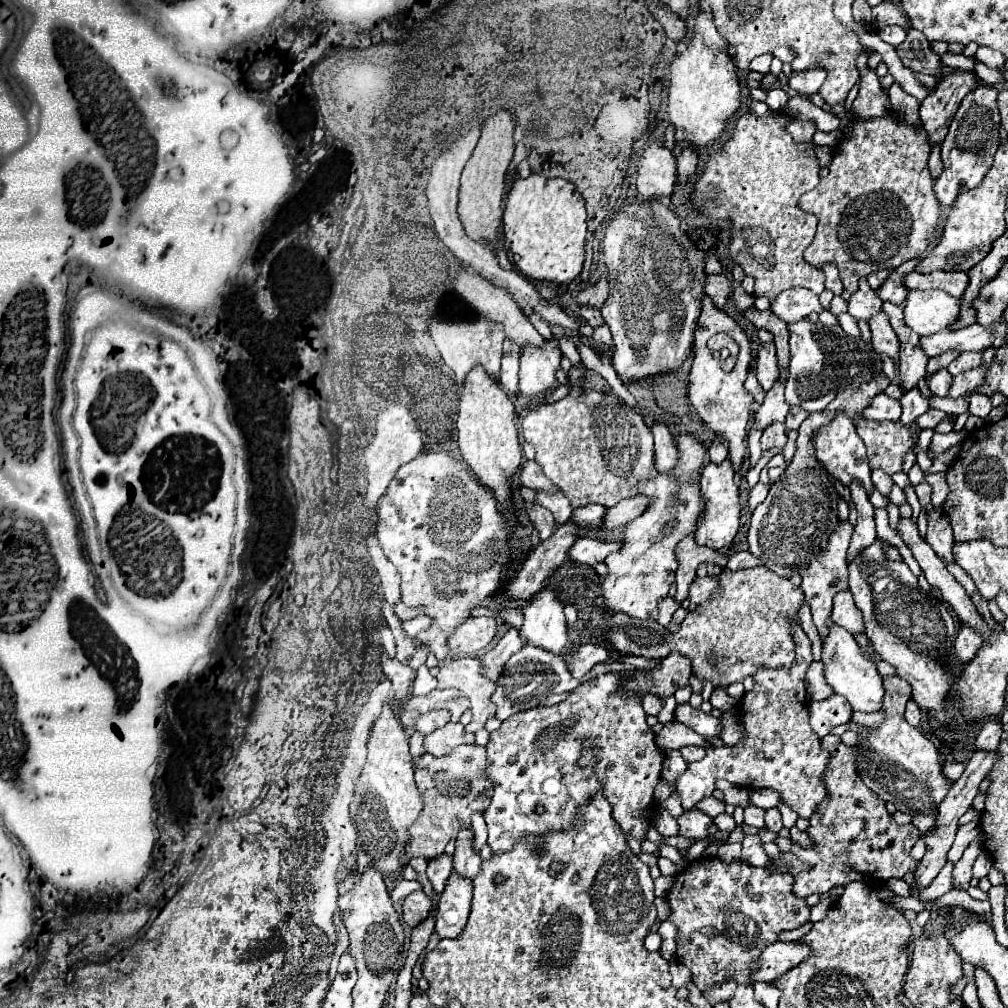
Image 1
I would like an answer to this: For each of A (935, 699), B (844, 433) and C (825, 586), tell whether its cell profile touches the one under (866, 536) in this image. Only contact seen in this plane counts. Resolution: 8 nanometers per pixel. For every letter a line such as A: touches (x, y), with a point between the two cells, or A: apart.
A: touches (862, 551)
B: touches (860, 484)
C: touches (849, 545)

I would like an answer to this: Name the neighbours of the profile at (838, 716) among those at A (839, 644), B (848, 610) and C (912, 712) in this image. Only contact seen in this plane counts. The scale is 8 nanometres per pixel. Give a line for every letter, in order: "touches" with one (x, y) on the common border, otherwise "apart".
A: touches (845, 699)
B: apart
C: apart

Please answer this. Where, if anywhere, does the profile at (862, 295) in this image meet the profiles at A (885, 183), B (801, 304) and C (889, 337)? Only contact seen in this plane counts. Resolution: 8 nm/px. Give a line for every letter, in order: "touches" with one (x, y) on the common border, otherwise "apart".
A: touches (858, 283)
B: apart
C: touches (873, 315)

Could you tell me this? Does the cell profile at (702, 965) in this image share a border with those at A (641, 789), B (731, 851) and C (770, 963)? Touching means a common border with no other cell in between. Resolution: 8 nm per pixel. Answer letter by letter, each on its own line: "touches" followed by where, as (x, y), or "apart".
A: apart
B: touches (727, 862)
C: touches (760, 957)

